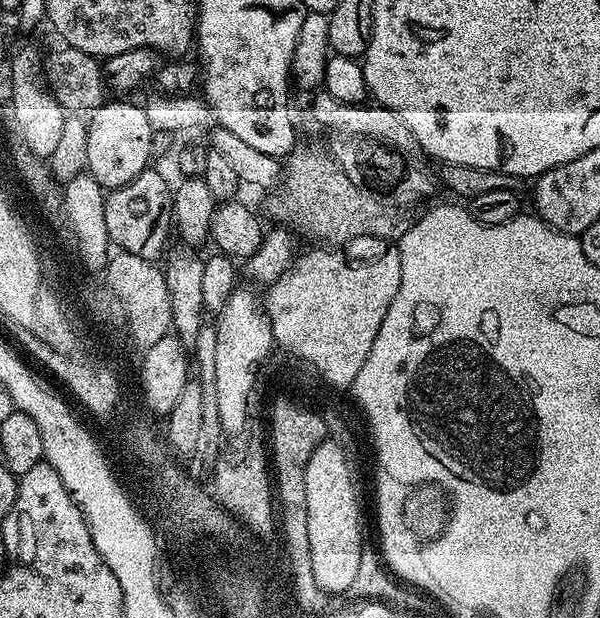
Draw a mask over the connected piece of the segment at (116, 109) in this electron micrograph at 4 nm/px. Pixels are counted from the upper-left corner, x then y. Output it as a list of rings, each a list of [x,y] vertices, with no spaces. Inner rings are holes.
[[[107,101],[89,112],[86,128],[88,129],[86,171],[103,189],[128,185],[128,181],[132,181],[141,171],[151,166],[150,157],[152,158],[156,132],[148,125],[147,114],[142,105]]]

